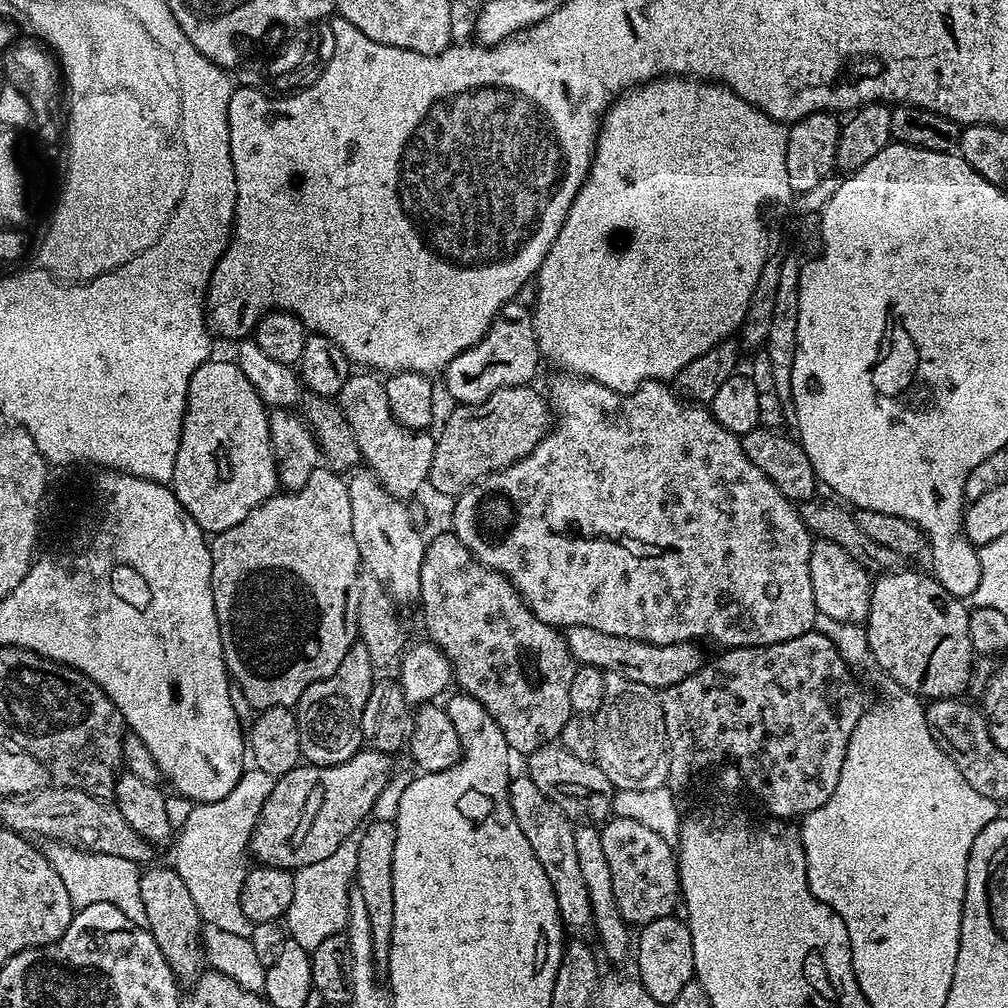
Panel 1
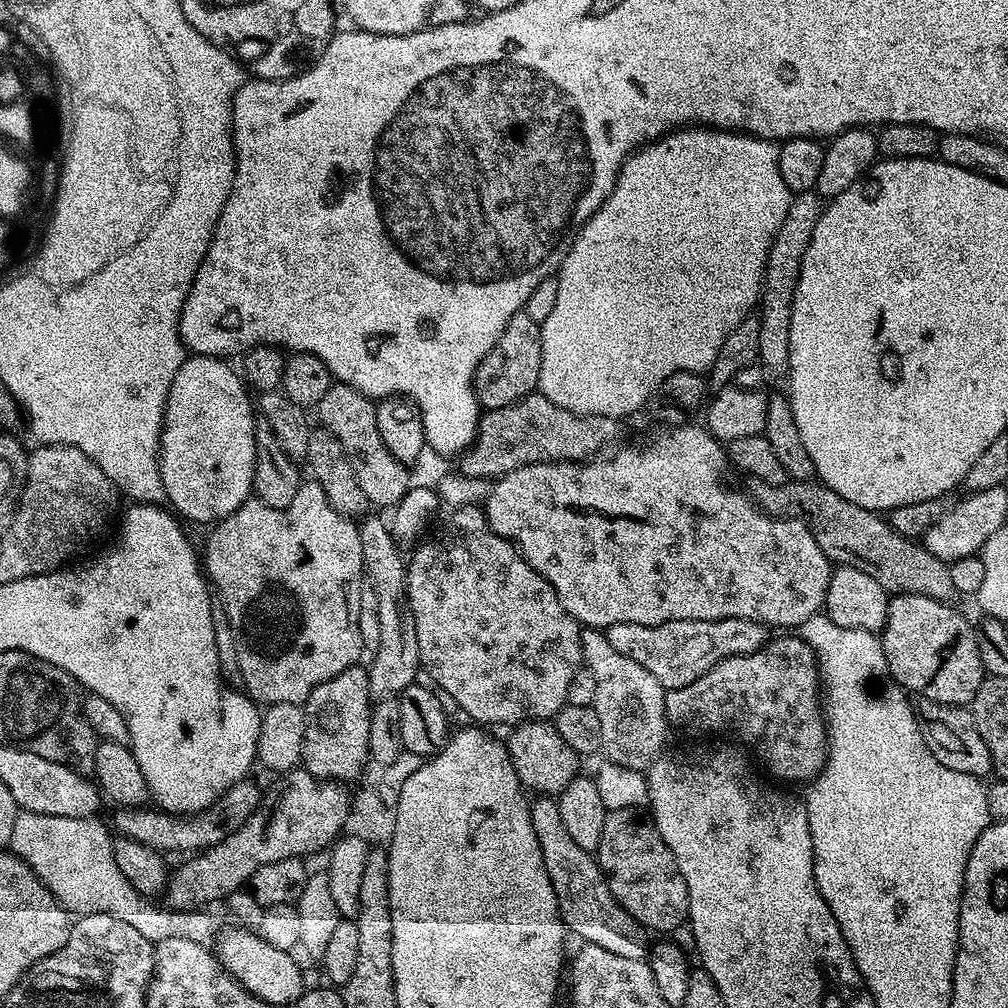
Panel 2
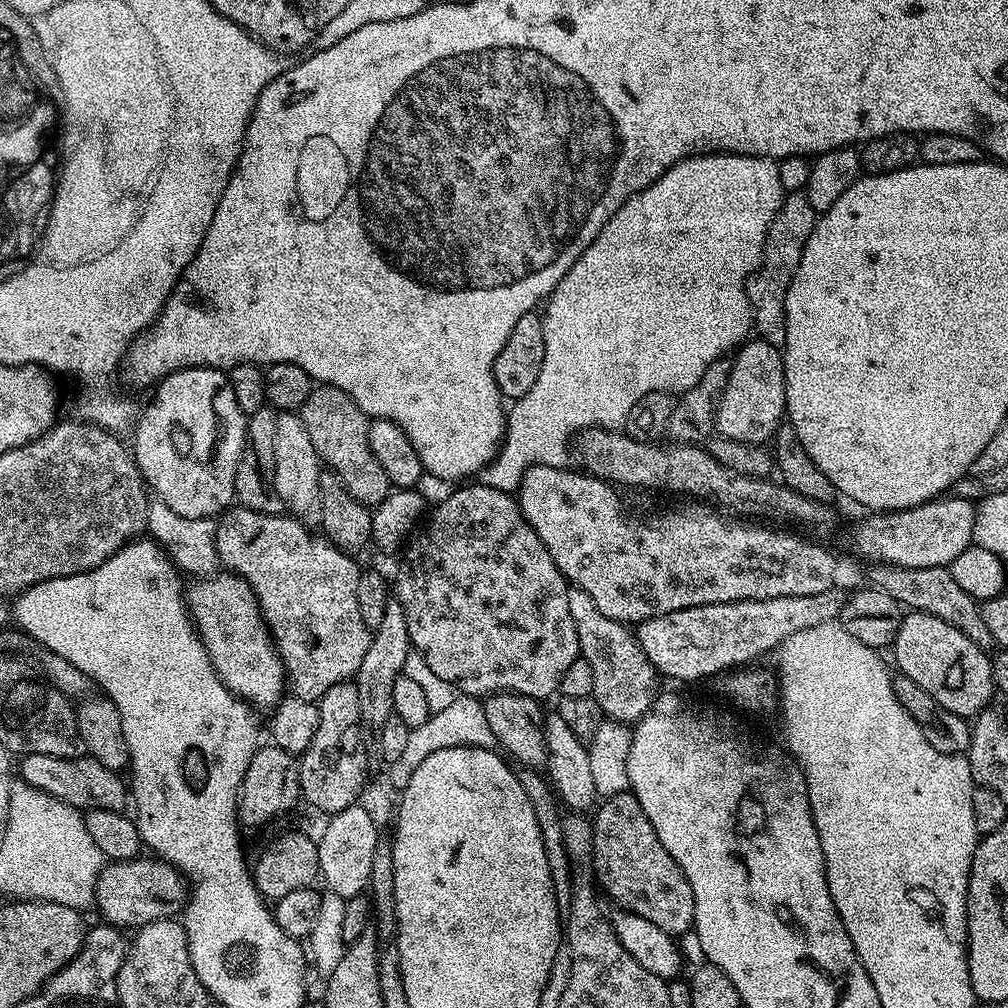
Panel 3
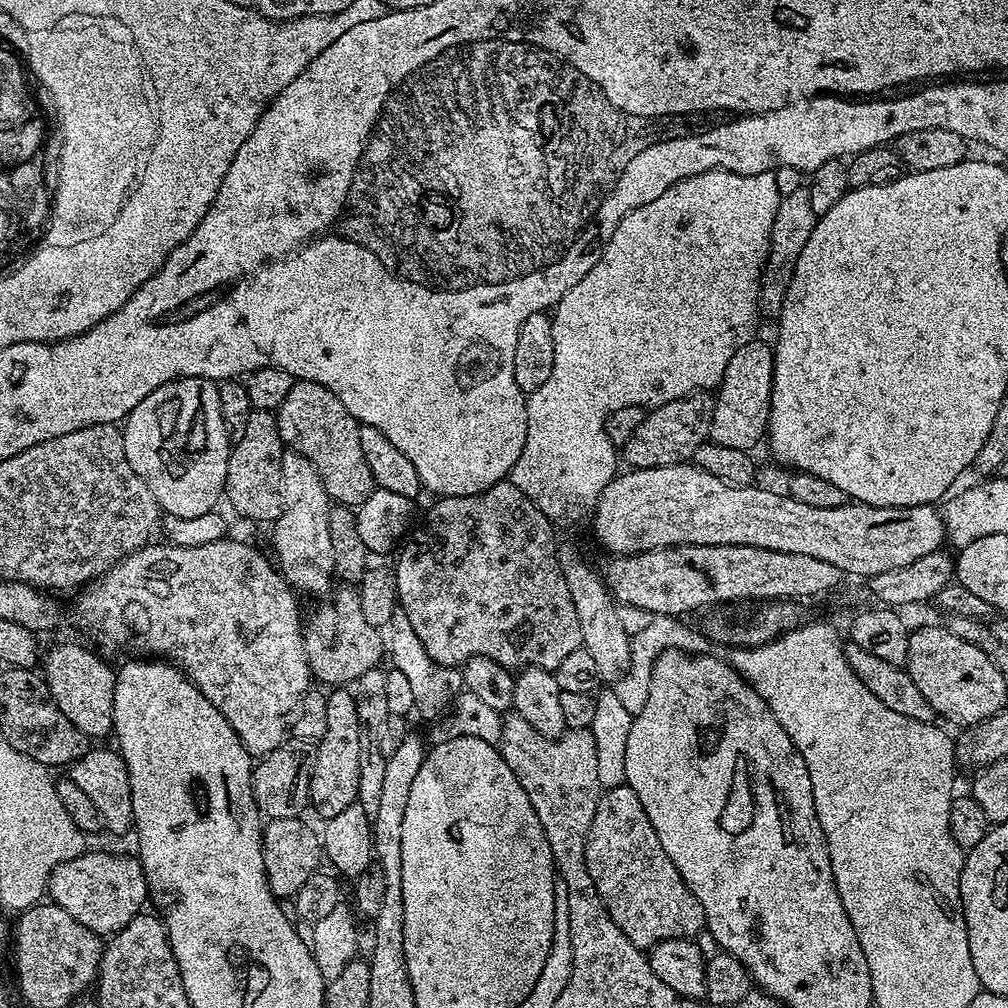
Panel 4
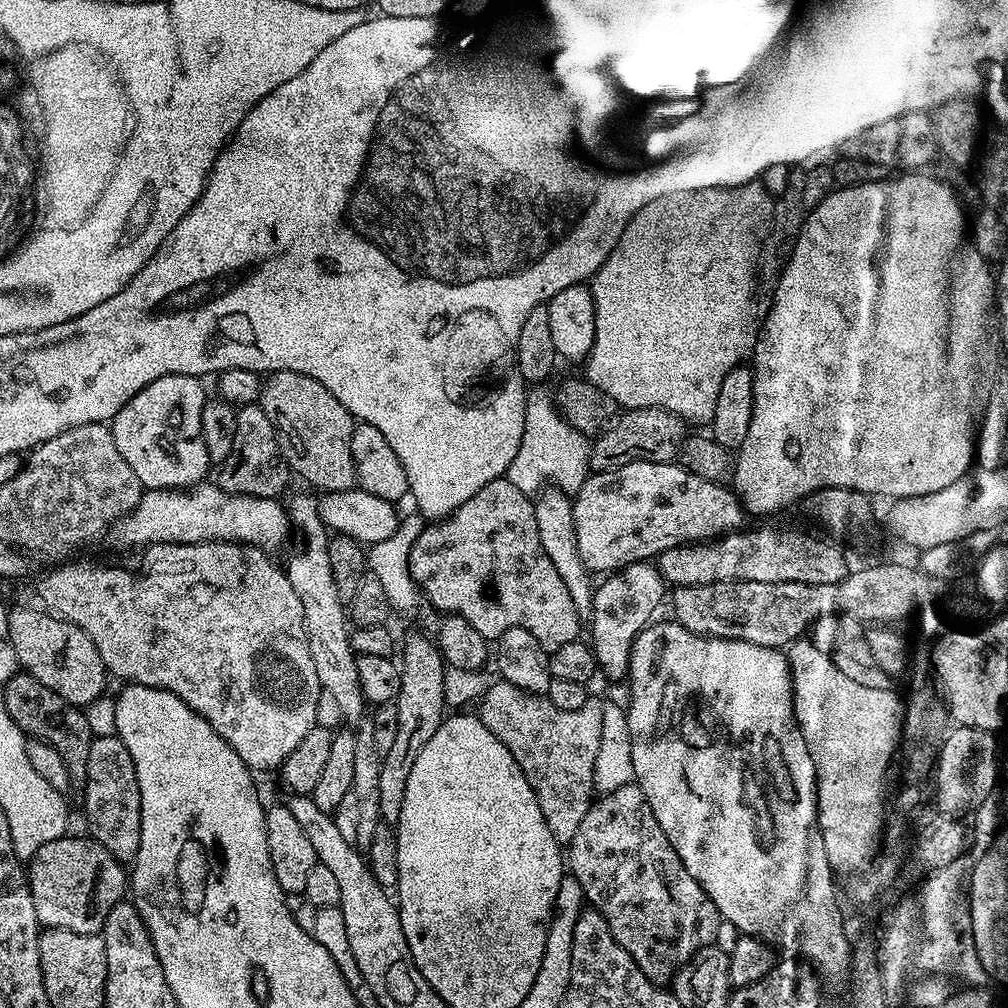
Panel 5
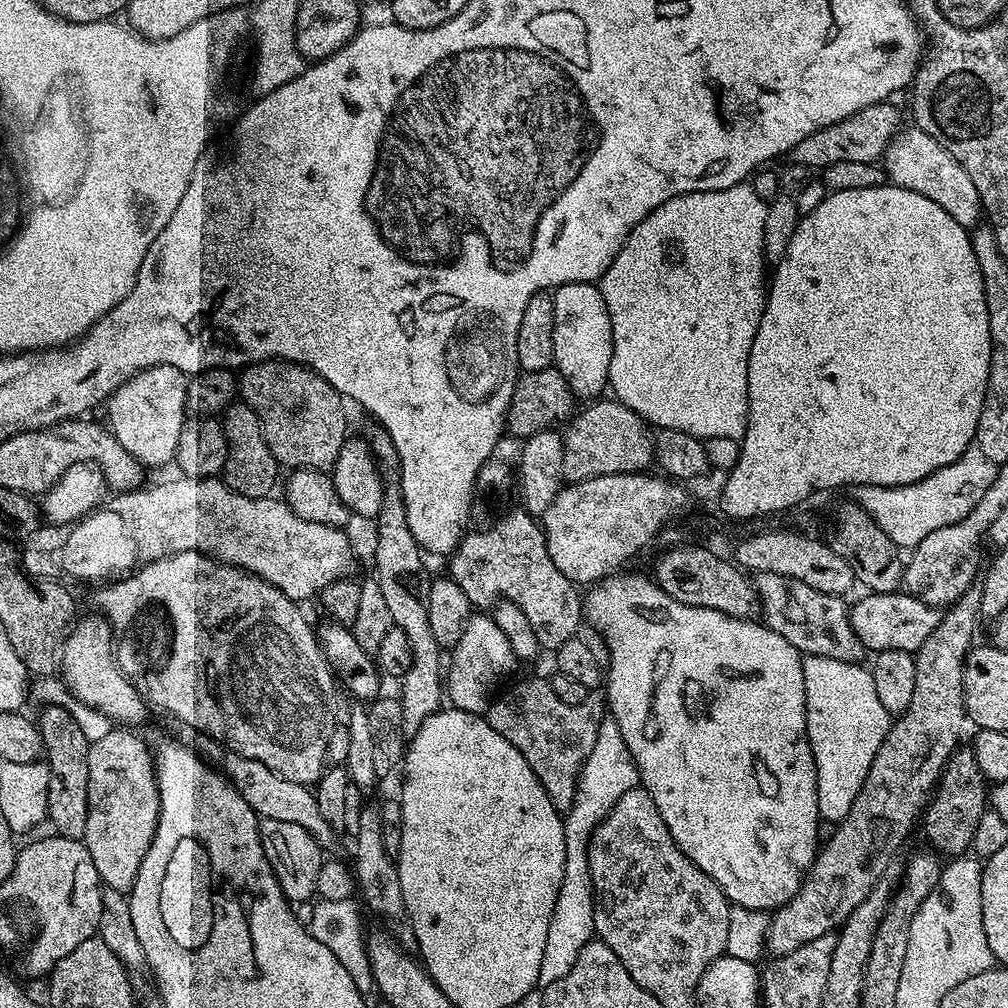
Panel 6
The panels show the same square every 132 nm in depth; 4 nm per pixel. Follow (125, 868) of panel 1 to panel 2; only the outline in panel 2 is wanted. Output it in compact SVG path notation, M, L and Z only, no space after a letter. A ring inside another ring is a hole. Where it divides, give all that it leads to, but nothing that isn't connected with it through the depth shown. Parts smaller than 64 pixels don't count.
M21 811L14 822L10 850L20 856L38 874L38 878L54 894L56 901L77 917L110 914L126 922L142 934L142 938L159 942L170 938L172 928L160 928L160 912L151 899L145 898L126 882L118 862L114 862L113 833L100 818L58 818L50 814Z

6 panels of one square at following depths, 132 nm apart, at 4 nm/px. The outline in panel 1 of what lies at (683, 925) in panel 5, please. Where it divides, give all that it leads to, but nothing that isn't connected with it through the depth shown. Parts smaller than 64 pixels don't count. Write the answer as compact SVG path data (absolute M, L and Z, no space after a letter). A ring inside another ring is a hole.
M612 816L599 829L599 834L606 863L610 865L610 879L614 882L614 899L626 923L643 926L673 915L681 899L678 856L673 845L654 834L654 830L642 826L642 822L621 816Z

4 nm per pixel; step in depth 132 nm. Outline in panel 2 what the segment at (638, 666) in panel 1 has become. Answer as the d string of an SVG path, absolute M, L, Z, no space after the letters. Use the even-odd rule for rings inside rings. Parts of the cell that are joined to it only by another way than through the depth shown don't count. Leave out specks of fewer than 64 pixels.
M746 618L721 620L671 620L654 626L638 626L634 622L618 622L605 629L605 636L615 652L634 658L638 666L650 670L665 688L681 688L694 678L702 678L718 662L731 656L754 654L770 639L770 632L761 621Z

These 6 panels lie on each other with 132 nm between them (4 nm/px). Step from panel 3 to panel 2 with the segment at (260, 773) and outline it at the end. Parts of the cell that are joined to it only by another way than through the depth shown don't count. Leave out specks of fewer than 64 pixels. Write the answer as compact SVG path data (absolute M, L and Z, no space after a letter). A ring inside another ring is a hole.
M245 778L230 786L226 794L222 794L203 812L169 814L152 806L117 811L115 831L121 837L142 842L142 846L150 846L155 852L161 854L169 854L168 852L195 854L203 849L214 847L230 834L234 834L234 830L238 830L238 826L242 826L250 819L261 804L259 786L252 781L252 778Z

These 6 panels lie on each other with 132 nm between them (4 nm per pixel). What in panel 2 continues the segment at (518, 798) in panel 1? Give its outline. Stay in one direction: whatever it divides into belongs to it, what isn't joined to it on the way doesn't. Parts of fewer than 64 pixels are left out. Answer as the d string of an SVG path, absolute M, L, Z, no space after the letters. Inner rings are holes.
M540 794L531 801L532 821L534 822L534 834L538 834L538 846L542 850L542 862L546 866L546 874L550 874L550 886L554 886L554 898L558 898L558 910L564 920L564 927L572 932L586 944L602 946L602 950L610 950L610 954L622 954L622 958L634 958L643 960L646 956L646 944L640 941L642 929L636 919L629 914L624 907L617 902L610 886L606 882L604 872L600 868L600 861L593 853L582 850L570 833L566 825L562 823L562 810L558 810L556 800L551 795Z

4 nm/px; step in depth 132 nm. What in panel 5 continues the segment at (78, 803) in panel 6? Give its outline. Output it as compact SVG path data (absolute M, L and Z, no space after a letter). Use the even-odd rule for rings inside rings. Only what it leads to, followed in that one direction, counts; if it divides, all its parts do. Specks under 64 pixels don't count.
M17 674L3 695L6 698L8 712L20 729L29 737L39 738L48 743L58 752L72 782L85 780L88 777L90 746L94 739L85 713L77 705L66 702L66 698L54 694L54 690L42 686L38 678L27 674Z

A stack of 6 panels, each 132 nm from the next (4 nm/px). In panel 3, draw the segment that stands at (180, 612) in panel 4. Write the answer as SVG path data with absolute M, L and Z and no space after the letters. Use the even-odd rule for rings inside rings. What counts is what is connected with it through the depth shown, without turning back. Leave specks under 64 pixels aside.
M217 574L192 583L186 588L188 611L218 678L253 709L275 708L286 692L286 673L252 588L241 576L231 574Z

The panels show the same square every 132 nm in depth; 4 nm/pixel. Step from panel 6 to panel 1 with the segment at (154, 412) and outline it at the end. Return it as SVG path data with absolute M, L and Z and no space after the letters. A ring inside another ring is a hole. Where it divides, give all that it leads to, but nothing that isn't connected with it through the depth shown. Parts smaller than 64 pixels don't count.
M210 358L190 378L188 401L180 431L178 454L174 458L174 478L170 485L172 493L182 506L198 522L206 534L215 534L238 526L250 510L264 500L269 500L277 491L274 450L270 446L269 409L262 402L258 390L250 386L246 374L231 359Z

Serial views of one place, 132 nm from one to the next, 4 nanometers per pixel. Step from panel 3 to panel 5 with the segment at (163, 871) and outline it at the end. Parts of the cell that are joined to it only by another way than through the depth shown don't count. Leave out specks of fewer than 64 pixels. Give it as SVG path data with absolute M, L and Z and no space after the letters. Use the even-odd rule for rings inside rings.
M65 834L54 842L46 842L46 846L42 846L35 856L31 857L26 871L28 884L32 887L34 910L45 929L61 928L74 930L74 934L96 934L103 929L106 914L110 914L110 910L114 910L114 906L125 899L130 876L125 865L114 859L99 842L72 835Z

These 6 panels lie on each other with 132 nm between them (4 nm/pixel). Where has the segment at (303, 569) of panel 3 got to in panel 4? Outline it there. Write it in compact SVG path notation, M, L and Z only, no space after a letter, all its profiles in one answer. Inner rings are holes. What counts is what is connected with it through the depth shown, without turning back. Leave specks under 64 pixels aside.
M340 586L335 589L335 596L336 626L334 635L331 637L331 639L333 638L332 645L329 648L322 649L317 656L315 653L311 657L310 672L315 679L317 676L321 680L321 682L319 681L321 685L348 686L356 681L359 676L366 674L366 670L381 667L386 655L380 637L381 629L370 626L370 622L366 622L366 618L362 614L359 591L352 586Z

